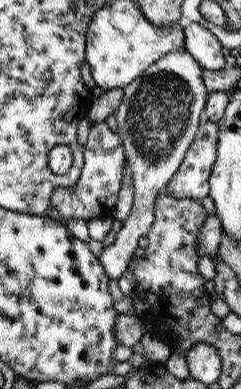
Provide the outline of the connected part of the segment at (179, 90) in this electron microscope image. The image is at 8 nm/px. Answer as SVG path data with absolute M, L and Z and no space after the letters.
M185 48L162 56L144 75L123 88L122 100L114 115L127 166L132 170L134 198L130 216L123 221L114 243L105 246L100 254L102 266L110 274L110 279L122 277L134 259L140 238L148 236L152 230L157 196L173 180L193 146L200 130L206 98L208 92L200 64Z

